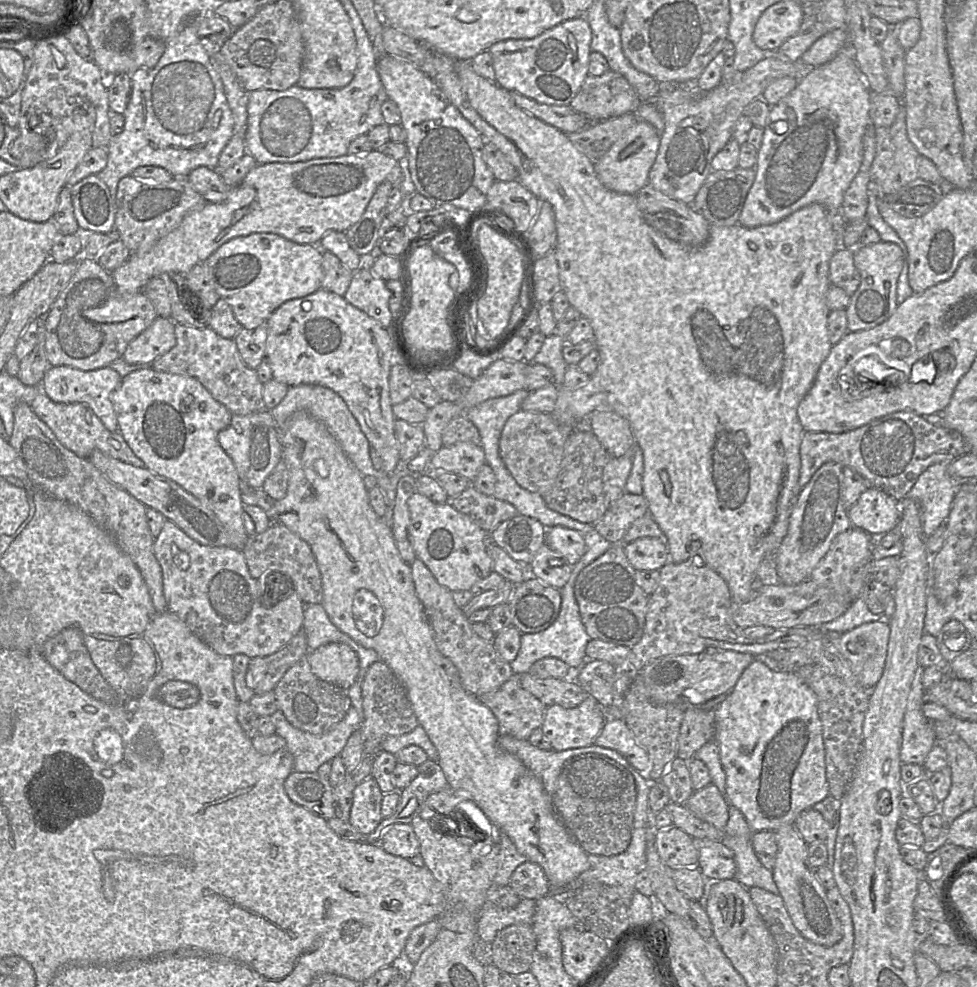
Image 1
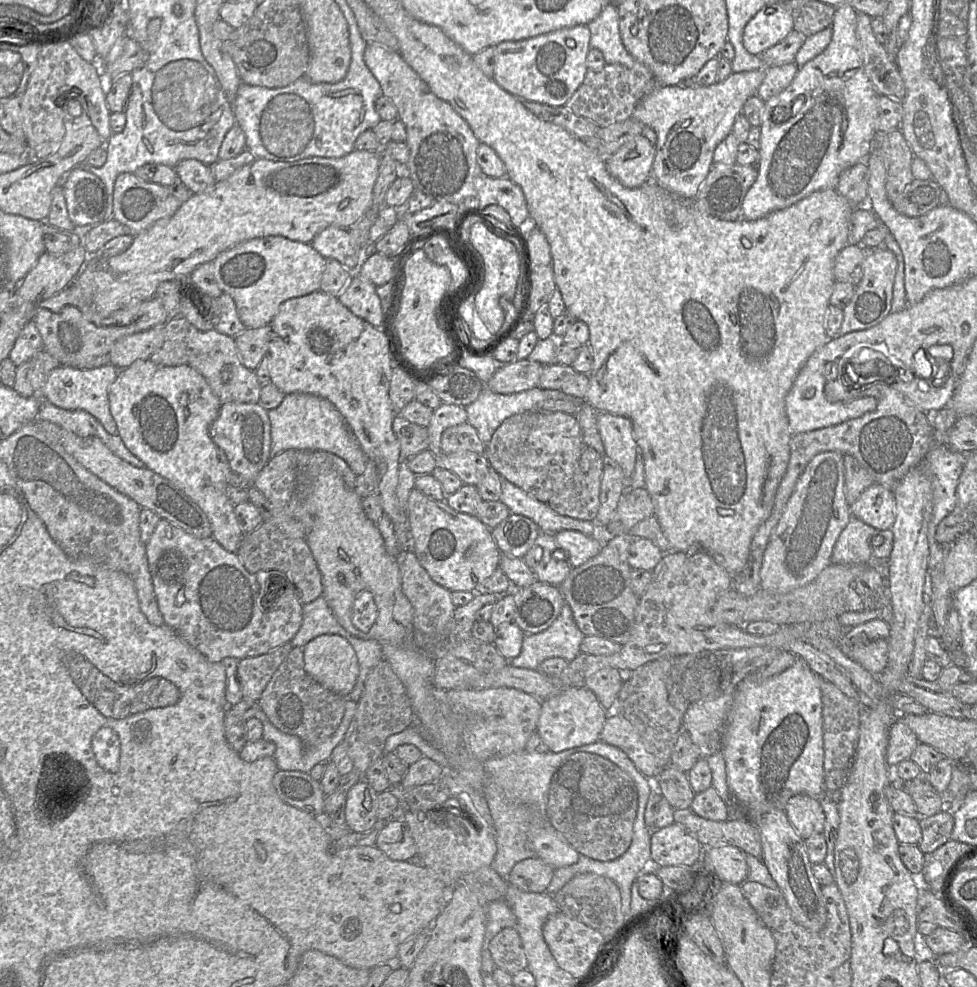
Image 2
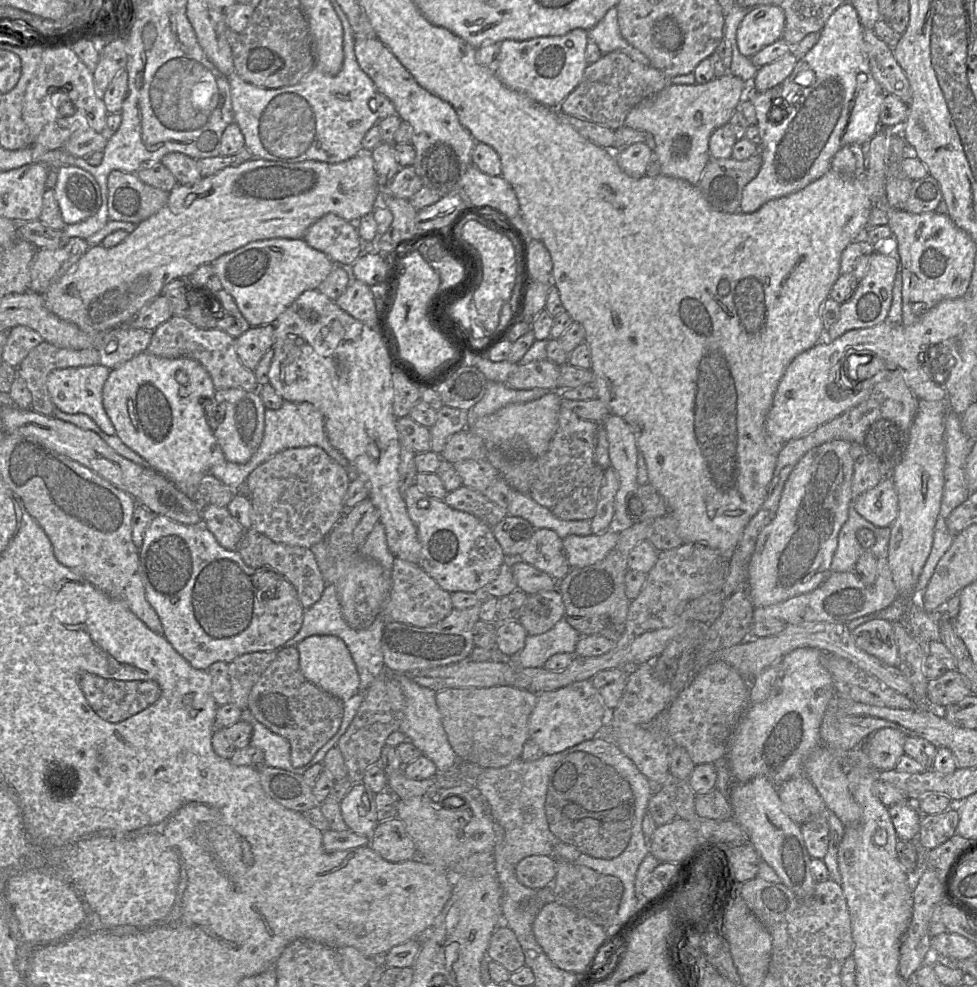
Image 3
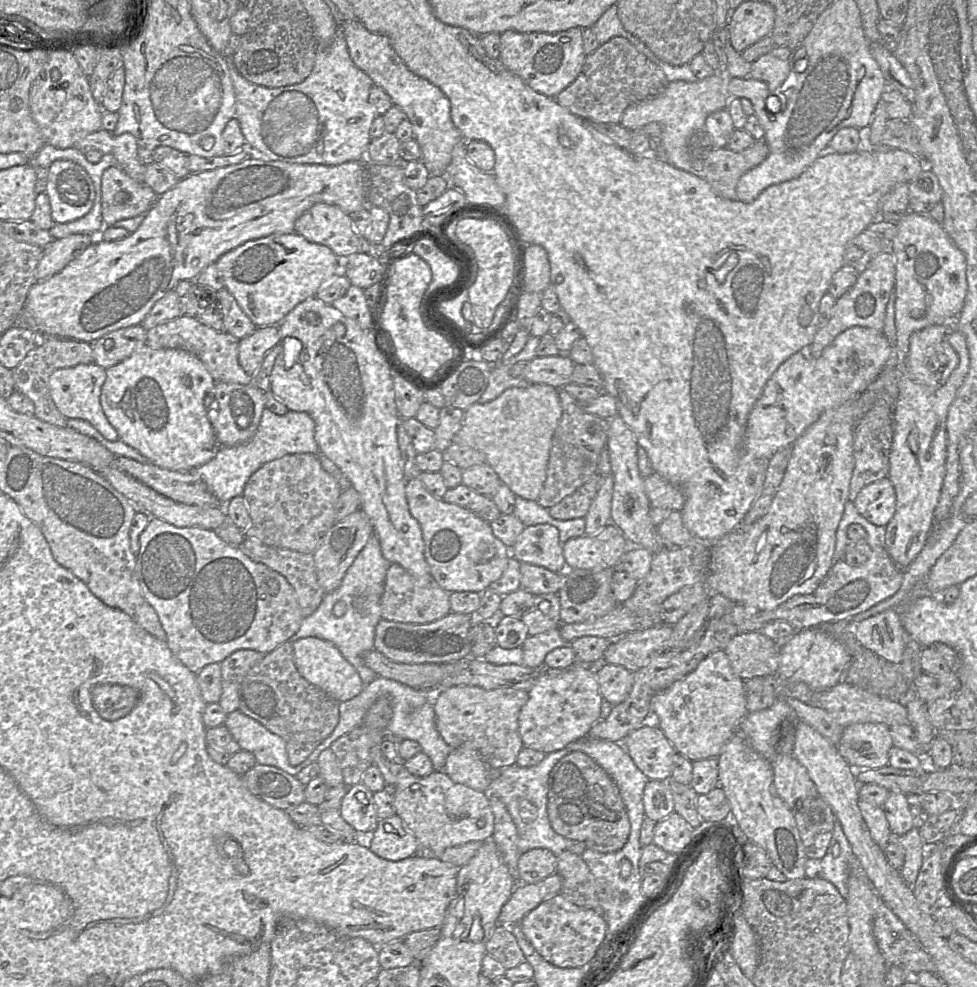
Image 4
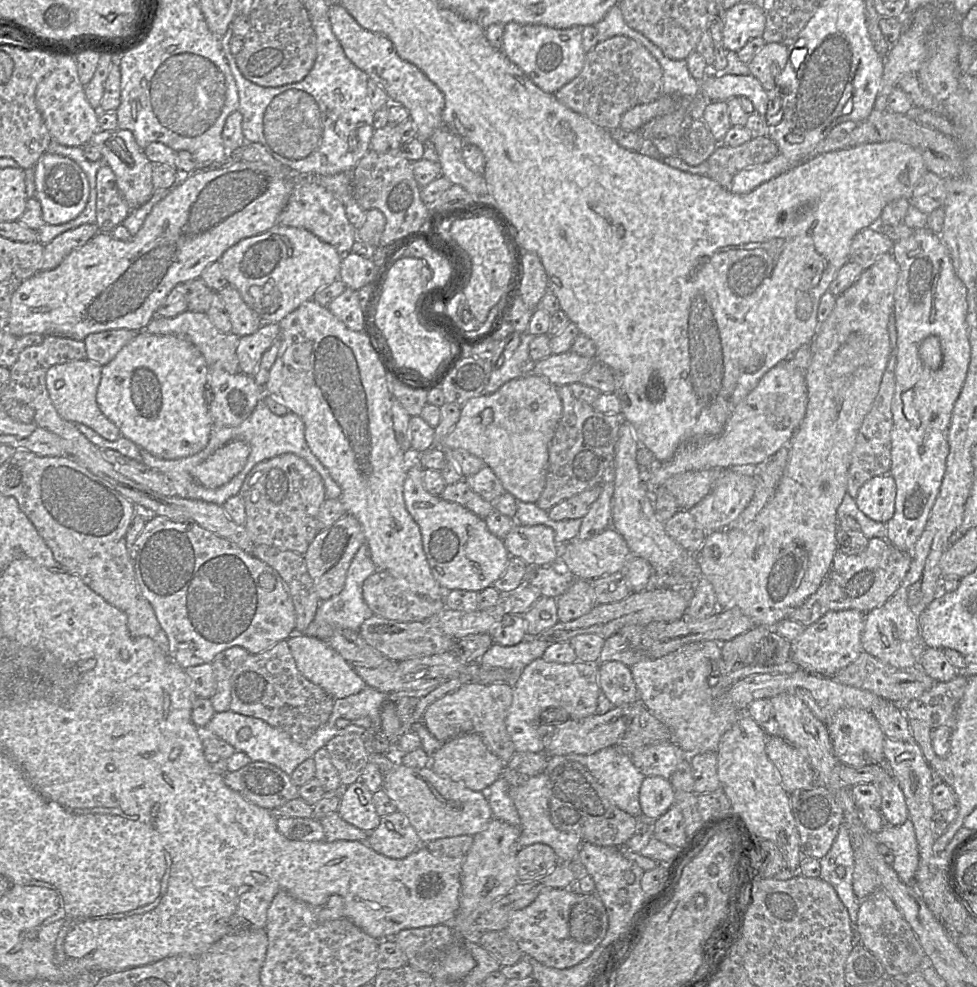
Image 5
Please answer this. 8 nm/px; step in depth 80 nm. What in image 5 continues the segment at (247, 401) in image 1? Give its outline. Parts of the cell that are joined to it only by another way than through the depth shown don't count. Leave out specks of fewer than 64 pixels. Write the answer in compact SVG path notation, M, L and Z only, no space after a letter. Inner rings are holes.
M186 310L173 318L153 317L145 331L158 335L177 335L190 341L203 355L209 368L220 368L228 373L240 372L236 354L239 336L234 333L222 333L211 322L206 313Z

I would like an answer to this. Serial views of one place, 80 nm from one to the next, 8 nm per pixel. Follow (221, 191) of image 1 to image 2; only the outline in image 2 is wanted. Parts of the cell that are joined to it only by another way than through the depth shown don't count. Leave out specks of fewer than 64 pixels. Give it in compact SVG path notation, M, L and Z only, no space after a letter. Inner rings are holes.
M196 159L182 160L174 169L178 181L192 193L210 192L217 182L210 166Z

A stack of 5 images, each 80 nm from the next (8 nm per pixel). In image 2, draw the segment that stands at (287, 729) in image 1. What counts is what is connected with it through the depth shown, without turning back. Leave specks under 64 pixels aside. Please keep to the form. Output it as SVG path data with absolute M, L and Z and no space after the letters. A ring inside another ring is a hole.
M348 699L345 713L337 730L320 744L306 748L298 736L280 731L267 718L263 711L258 711L255 718L263 725L262 739L271 741L276 749L273 758L279 770L298 770L309 773L319 762L328 762L333 749L340 744L350 726L357 709L357 702Z

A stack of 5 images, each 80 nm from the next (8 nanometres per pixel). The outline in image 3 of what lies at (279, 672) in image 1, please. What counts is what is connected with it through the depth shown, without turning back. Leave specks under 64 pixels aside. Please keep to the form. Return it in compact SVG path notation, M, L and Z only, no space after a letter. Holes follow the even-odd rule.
M277 650L242 654L228 663L231 684L231 703L241 710L247 709L252 687L275 659Z

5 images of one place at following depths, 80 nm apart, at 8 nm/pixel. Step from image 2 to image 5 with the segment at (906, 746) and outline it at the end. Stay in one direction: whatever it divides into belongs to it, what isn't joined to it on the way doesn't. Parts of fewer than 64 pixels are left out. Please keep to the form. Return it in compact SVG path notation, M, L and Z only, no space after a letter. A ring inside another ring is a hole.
M858 708L842 709L826 727L834 754L842 764L854 768L872 764L885 765L883 744L886 736L871 711Z

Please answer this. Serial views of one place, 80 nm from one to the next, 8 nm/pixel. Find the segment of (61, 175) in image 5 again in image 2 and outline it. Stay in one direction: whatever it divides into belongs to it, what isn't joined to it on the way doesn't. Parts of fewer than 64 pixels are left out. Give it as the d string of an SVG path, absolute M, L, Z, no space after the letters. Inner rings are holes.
M80 166L73 168L63 185L70 220L75 226L98 225L112 218L113 201L107 204L107 190L100 178Z

